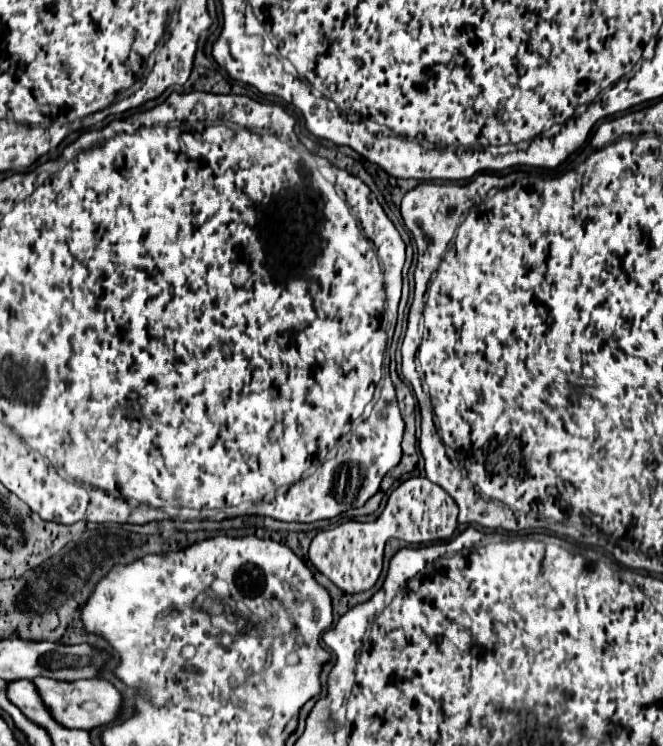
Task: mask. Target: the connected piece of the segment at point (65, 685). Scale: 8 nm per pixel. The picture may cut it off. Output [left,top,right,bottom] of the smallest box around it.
[32,678,122,730]

